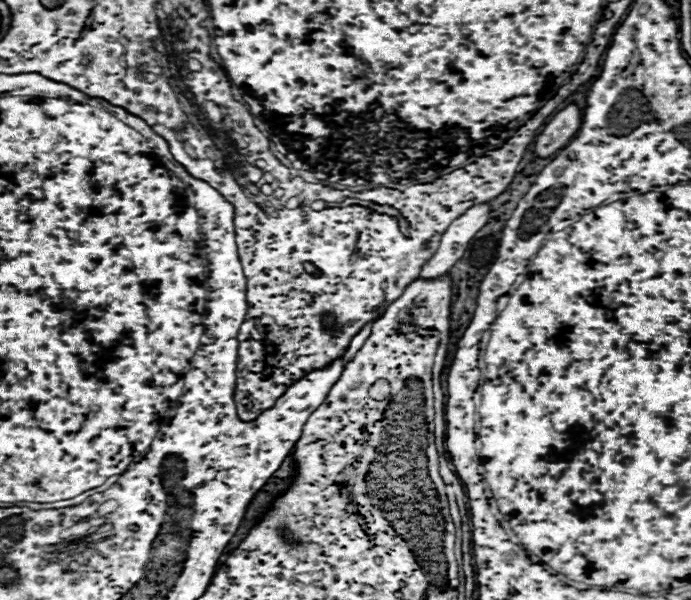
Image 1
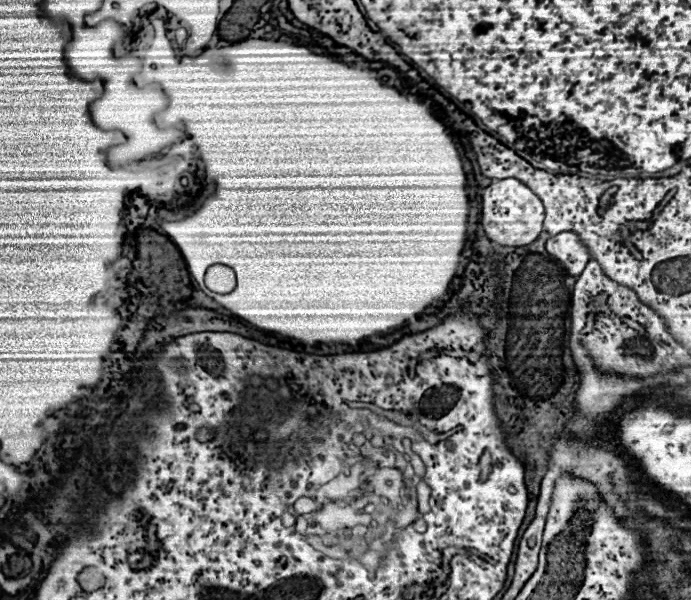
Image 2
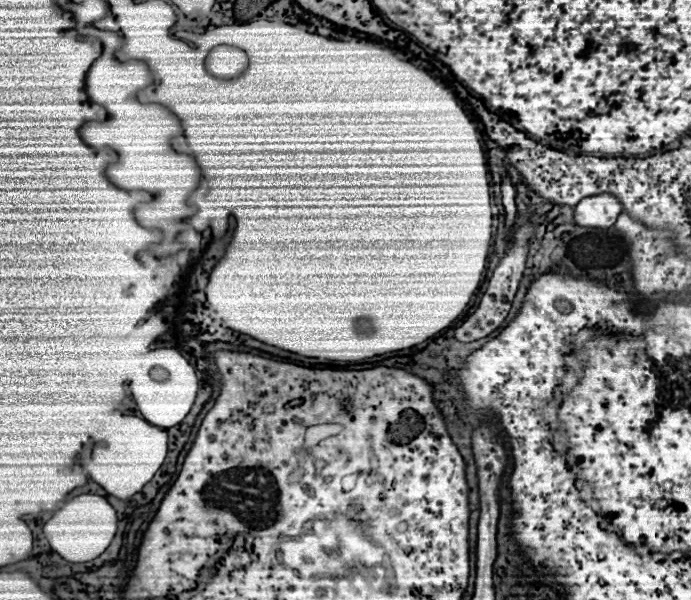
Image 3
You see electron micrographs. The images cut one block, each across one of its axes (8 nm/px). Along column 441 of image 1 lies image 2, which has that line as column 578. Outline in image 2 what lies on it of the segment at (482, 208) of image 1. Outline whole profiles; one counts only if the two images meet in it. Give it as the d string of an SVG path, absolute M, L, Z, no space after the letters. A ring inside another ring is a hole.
M564 232L564 234L558 234L556 238L550 238L546 242L546 252L554 260L558 260L564 266L564 270L574 278L588 264L588 250L586 246L580 244L574 232Z

